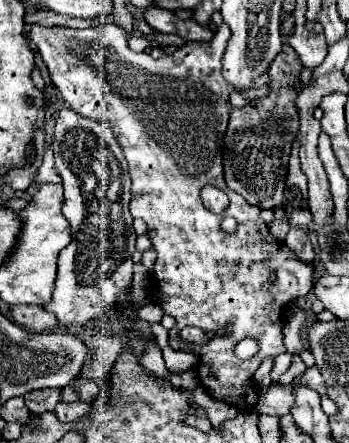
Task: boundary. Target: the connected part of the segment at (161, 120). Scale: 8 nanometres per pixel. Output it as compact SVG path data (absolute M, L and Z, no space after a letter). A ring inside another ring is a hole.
M40 24L30 26L30 38L38 46L38 52L50 70L50 78L68 108L80 116L108 124L124 150L132 178L130 214L148 224L148 236L152 238L152 248L158 254L154 264L154 278L160 290L158 304L166 314L176 318L176 326L170 330L170 346L178 352L194 352L198 356L200 362L196 372L210 398L228 402L238 410L252 410L258 402L254 372L266 358L276 358L286 352L282 344L284 310L298 298L310 294L314 286L314 266L304 264L286 248L286 244L274 240L260 216L262 208L248 204L240 194L228 192L230 206L224 212L224 216L234 216L238 220L238 230L232 236L220 230L220 220L224 216L212 214L200 200L202 186L224 186L222 138L230 114L230 84L222 76L222 54L228 44L228 36L230 28L224 24L210 42L188 42L172 56L154 60L146 52L134 54L128 48L128 32L116 24L100 24L88 30L74 30L66 26L46 28ZM272 272L276 274L276 282L268 284L268 276ZM184 326L198 326L206 332L216 332L216 336L206 346L190 346L178 340L178 332ZM244 338L252 338L260 346L258 354L248 360L240 360L234 352L236 344Z

